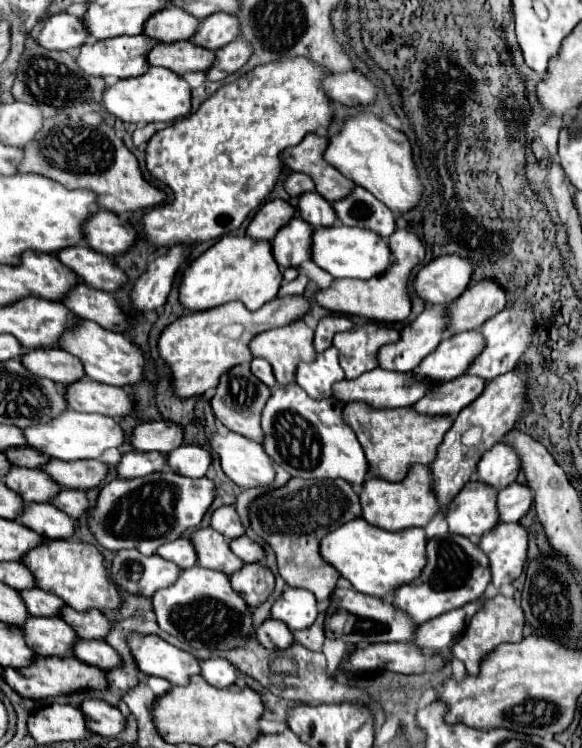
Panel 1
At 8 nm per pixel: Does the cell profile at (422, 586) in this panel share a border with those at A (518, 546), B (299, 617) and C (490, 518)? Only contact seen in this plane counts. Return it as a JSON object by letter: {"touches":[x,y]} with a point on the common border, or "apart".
{"A":{"touches":[488,561]},"B":"apart","C":{"touches":[462,536]}}

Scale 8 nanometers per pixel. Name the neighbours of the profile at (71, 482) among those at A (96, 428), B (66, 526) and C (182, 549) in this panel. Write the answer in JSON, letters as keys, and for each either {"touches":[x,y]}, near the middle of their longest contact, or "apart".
{"A":{"touches":[74,460]},"B":"apart","C":"apart"}

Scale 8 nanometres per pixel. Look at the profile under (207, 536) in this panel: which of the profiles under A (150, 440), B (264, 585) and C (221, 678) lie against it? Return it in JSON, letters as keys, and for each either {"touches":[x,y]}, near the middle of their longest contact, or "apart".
{"A":"apart","B":{"touches":[235,570]},"C":"apart"}

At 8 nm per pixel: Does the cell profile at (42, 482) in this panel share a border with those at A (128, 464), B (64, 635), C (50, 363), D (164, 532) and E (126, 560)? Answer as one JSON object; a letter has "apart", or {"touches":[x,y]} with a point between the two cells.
{"A":"apart","B":"apart","C":"apart","D":"apart","E":"apart"}

